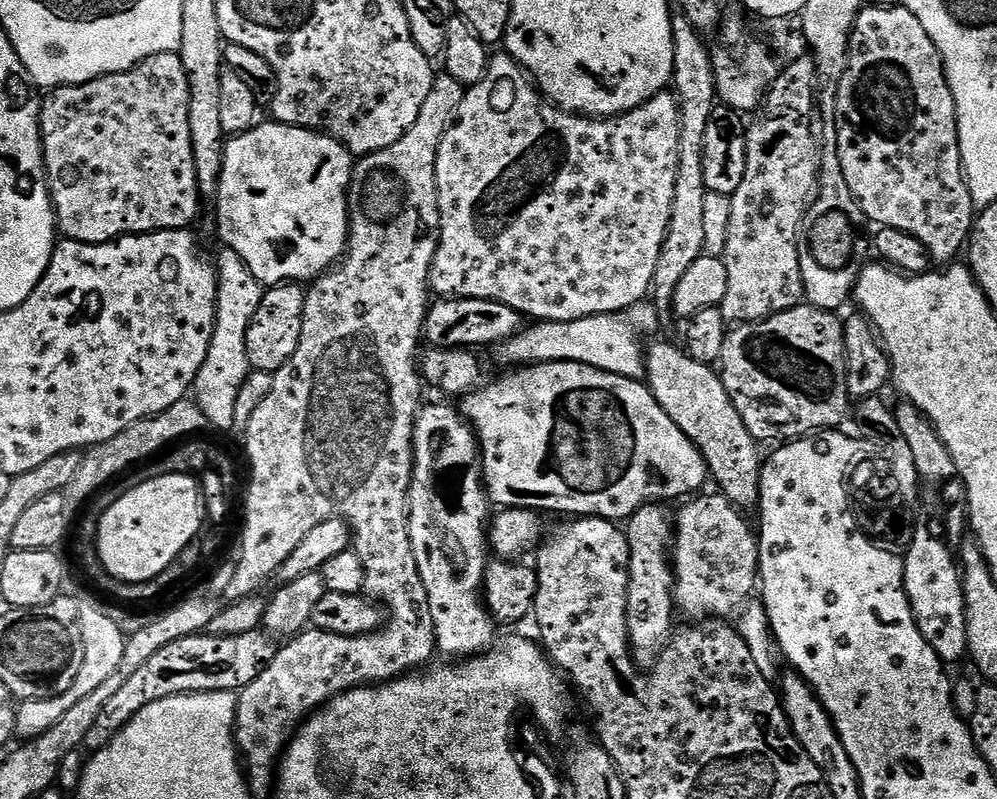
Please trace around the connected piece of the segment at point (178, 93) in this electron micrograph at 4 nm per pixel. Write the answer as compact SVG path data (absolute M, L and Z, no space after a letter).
M163 52L162 54L154 54L150 58L146 58L140 64L135 64L130 70L125 72L115 72L109 76L99 76L97 80L91 80L85 84L68 84L65 88L53 88L43 97L42 107L40 110L40 134L44 141L44 168L48 171L48 189L52 192L52 206L56 209L56 222L59 231L63 233L67 239L77 240L83 244L106 244L110 240L118 240L122 236L135 236L146 232L174 232L177 230L187 229L188 224L192 224L196 220L196 215L200 212L200 203L202 197L200 195L200 187L196 181L194 174L194 150L192 149L192 139L190 138L190 82L186 74L186 66L182 66L182 58L179 54L171 52Z

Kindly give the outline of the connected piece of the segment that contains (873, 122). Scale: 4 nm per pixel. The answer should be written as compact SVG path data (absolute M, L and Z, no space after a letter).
M865 6L860 9L858 18L854 22L852 37L848 43L848 65L842 74L840 83L834 93L836 99L836 156L840 159L840 172L844 175L844 184L848 187L851 199L863 210L865 217L873 220L880 228L897 228L903 232L914 234L922 246L926 246L929 257L936 260L937 265L948 266L957 259L956 256L965 251L974 227L974 205L972 195L968 189L968 177L964 175L964 163L960 153L960 139L958 138L958 118L956 117L956 103L954 94L948 85L944 73L944 60L940 56L938 46L926 34L922 22L910 9L898 8L873 8Z

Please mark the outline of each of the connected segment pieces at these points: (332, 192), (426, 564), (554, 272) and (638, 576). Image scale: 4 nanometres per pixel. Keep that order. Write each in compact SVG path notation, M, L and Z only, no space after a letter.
M262 122L254 130L231 137L224 146L220 189L217 190L214 197L216 220L220 223L220 236L225 240L223 243L240 255L241 262L264 286L275 286L285 282L311 282L316 277L323 276L345 255L348 246L350 225L348 222L347 191L348 187L352 185L353 167L354 157L344 145L337 142L333 136L325 136L324 133L314 132L311 128L295 128L289 124Z
M444 404L421 407L412 435L412 485L408 491L408 503L410 540L418 562L418 574L422 574L430 598L428 612L434 614L437 649L445 652L448 658L471 658L489 651L497 639L497 625L482 599L484 571L490 563L490 501L484 487L480 442L472 425L457 409L455 412Z
M507 54L501 56L493 55L488 61L488 69L477 84L471 85L465 91L462 102L456 107L456 115L451 125L444 129L444 136L440 139L438 154L436 155L436 189L438 190L438 206L440 207L440 245L436 251L436 257L432 263L432 279L430 288L437 297L447 298L450 296L465 296L466 298L482 298L483 300L497 300L514 310L518 310L525 317L547 318L551 322L570 322L580 320L583 316L610 316L613 314L624 314L632 308L644 295L653 291L652 279L654 270L658 270L658 254L662 254L662 242L668 233L668 223L672 217L672 207L674 206L674 190L676 179L678 178L678 152L680 150L680 104L671 91L659 92L654 98L650 98L642 106L638 106L629 112L615 118L593 118L581 116L575 112L567 112L563 108L557 107L551 100L545 98L538 91L535 83L530 79L527 72L521 68L516 59Z
M660 502L644 504L626 521L630 546L627 566L628 639L630 651L640 666L655 664L674 632L674 564L670 559L674 548L674 516L664 508L667 507Z

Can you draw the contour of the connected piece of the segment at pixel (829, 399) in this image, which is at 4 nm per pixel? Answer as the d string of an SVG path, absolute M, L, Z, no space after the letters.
M801 302L785 312L775 312L764 320L740 322L729 331L718 361L720 381L726 386L726 394L734 402L746 430L758 442L776 440L787 442L801 436L810 436L825 430L836 430L850 416L850 397L844 357L844 325L836 312L814 308Z

